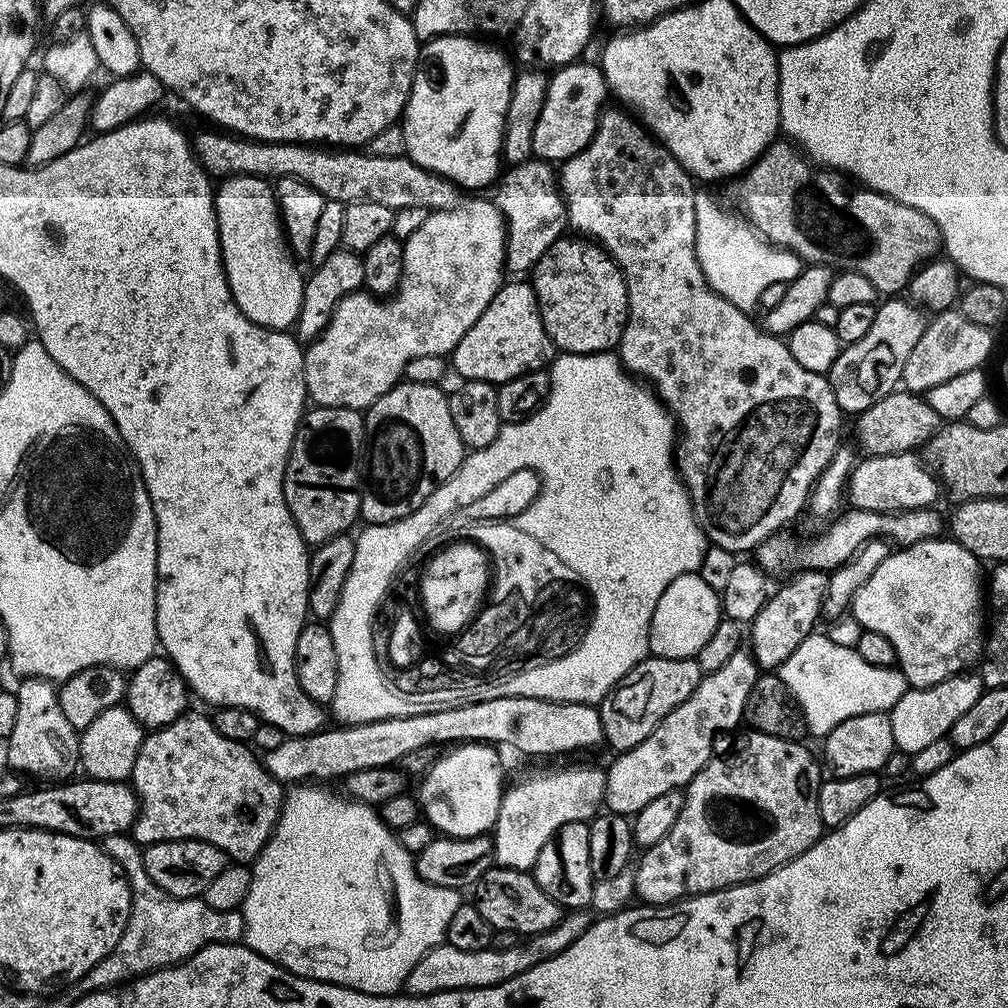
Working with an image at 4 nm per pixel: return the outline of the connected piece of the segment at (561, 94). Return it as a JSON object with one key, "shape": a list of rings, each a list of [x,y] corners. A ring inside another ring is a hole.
{"shape":[[[584,63],[565,64],[549,75],[546,100],[542,102],[542,112],[534,122],[532,154],[537,160],[568,160],[582,151],[596,132],[596,121],[605,111],[604,99],[609,99],[610,89],[599,67],[595,63]]]}

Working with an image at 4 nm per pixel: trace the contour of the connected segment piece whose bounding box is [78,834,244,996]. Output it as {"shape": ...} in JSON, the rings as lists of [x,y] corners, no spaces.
{"shape":[[[110,834],[102,842],[103,850],[118,862],[124,871],[128,885],[132,891],[132,909],[126,922],[126,930],[114,950],[98,962],[80,979],[78,992],[80,996],[88,996],[92,992],[103,992],[105,988],[115,988],[121,982],[137,980],[147,972],[155,972],[158,968],[170,968],[189,960],[198,950],[211,944],[235,944],[244,938],[244,913],[219,912],[214,906],[206,906],[203,898],[183,900],[177,896],[166,894],[146,874],[144,865],[144,848],[137,844],[128,834]]]}

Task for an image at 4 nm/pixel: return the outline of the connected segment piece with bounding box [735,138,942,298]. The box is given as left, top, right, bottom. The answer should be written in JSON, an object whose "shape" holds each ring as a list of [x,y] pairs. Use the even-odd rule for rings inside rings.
{"shape":[[[780,138],[735,181],[735,207],[768,243],[787,248],[808,264],[826,264],[833,270],[862,274],[862,278],[874,282],[877,293],[895,297],[907,289],[914,273],[941,251],[938,226],[922,210],[914,210],[914,206],[906,206],[873,188],[860,186],[857,192],[851,192],[844,180],[845,173],[817,167],[795,144]]]}

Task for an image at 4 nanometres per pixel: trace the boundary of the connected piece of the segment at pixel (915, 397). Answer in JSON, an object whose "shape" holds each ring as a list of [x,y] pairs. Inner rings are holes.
{"shape":[[[897,390],[886,394],[882,402],[874,402],[870,410],[859,413],[856,420],[856,440],[860,443],[859,451],[864,456],[885,456],[886,454],[902,454],[923,449],[928,440],[940,428],[940,416],[930,410],[927,399],[923,395]]]}

